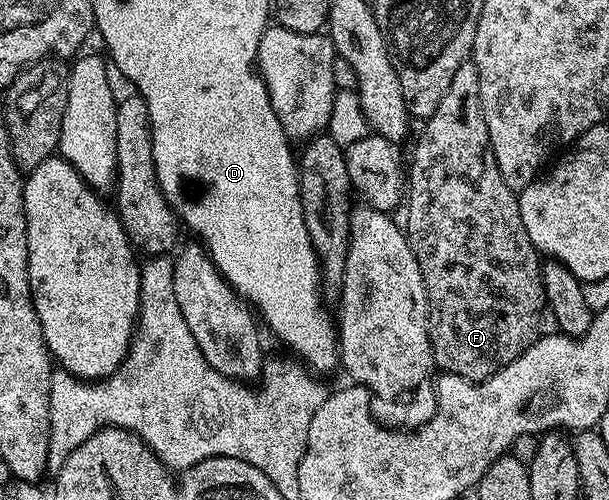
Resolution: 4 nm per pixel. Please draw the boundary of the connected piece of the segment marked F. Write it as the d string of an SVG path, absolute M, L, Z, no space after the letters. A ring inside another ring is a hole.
M467 60L460 64L460 68L456 68L456 73L452 75L452 80L448 83L448 89L445 90L444 96L440 100L440 104L436 108L436 112L432 112L430 118L425 119L421 123L422 135L418 138L418 143L414 146L414 155L409 155L408 158L408 197L405 199L404 206L406 210L406 222L404 221L404 229L406 232L406 239L412 248L412 252L416 256L416 260L420 264L420 272L424 280L424 288L426 289L426 305L430 316L430 347L434 353L434 364L439 371L447 374L455 374L461 378L466 378L470 382L482 382L486 378L490 378L497 370L502 370L508 364L512 364L512 360L516 360L516 356L520 356L531 344L538 341L540 331L538 329L542 326L542 314L544 318L544 311L546 310L546 297L544 296L544 288L542 287L542 262L538 249L532 244L532 240L528 240L528 232L524 232L524 220L520 216L520 204L518 203L518 194L508 188L508 184L504 184L504 176L500 176L500 168L494 159L494 153L490 147L490 137L488 136L488 124L484 124L484 116L482 115L482 105L480 104L480 76L476 72L473 61Z

